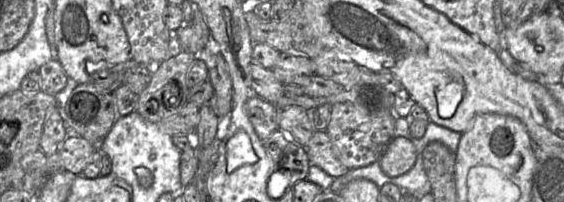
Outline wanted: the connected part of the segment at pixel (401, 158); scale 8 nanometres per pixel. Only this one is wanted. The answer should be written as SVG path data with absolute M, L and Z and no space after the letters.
M394 137L379 159L382 171L389 177L408 172L416 160L415 146L405 137Z

